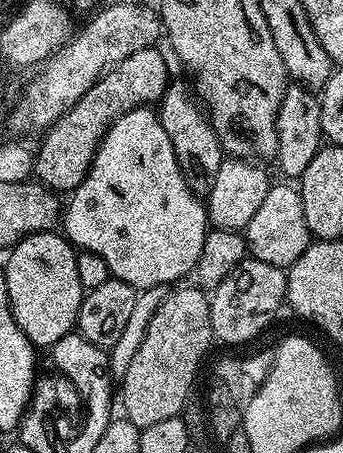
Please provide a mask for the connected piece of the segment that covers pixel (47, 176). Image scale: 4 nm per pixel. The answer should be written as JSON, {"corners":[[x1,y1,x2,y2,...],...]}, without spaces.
{"corners":[[149,48,134,52,134,56,126,56,126,60,97,78,94,85,57,122,43,131,39,139,40,151,36,150,34,154,34,174,49,190,75,190,78,184,82,184,108,127,137,106,151,107,159,103,168,87,170,75,168,62,158,51]]}

